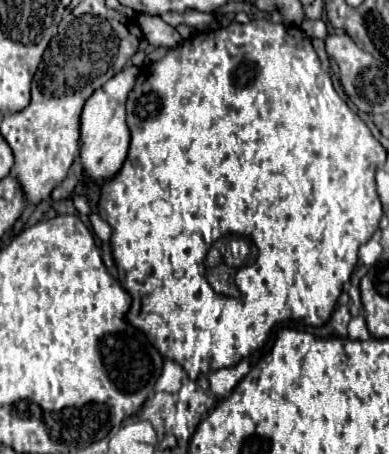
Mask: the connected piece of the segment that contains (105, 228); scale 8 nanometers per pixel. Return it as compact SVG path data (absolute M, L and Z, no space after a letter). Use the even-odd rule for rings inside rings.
M91 213L89 215L91 228L96 237L102 242L109 242L111 237L111 227L98 214Z

